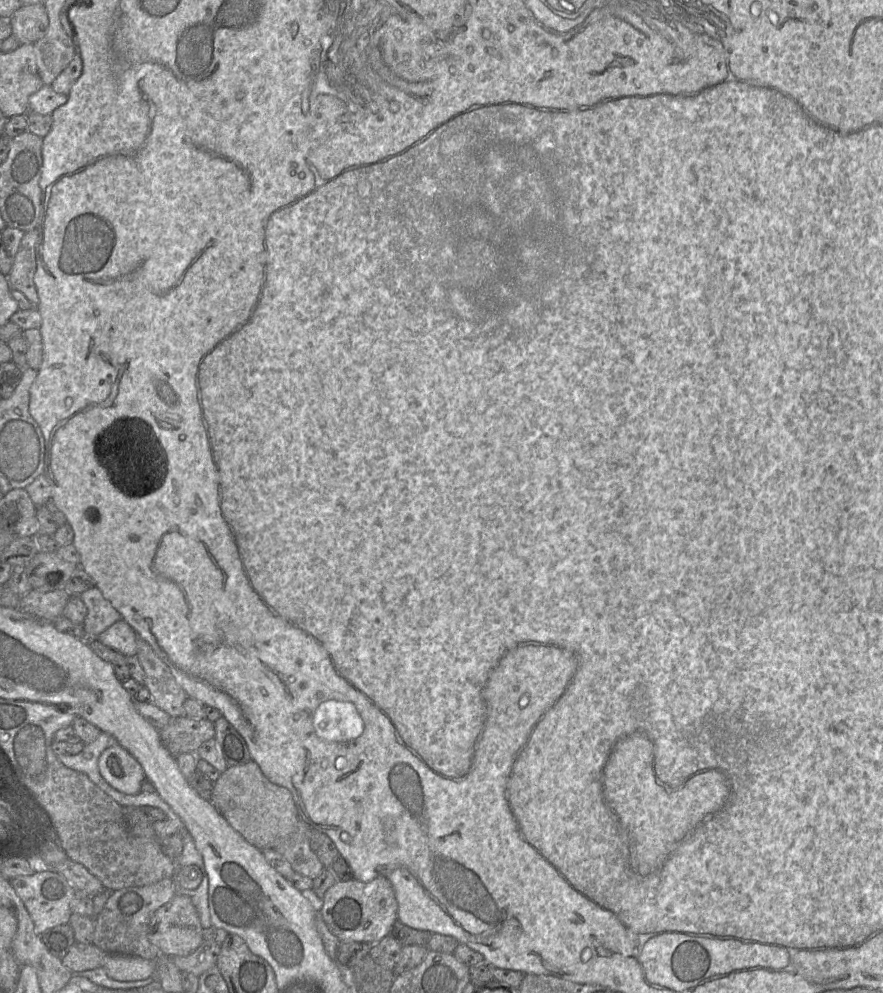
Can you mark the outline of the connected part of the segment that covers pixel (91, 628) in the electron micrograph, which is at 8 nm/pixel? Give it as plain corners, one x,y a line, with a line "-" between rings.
97,587
84,591
80,598
87,607
83,623
87,640
96,639
114,623
122,620
120,613
104,598

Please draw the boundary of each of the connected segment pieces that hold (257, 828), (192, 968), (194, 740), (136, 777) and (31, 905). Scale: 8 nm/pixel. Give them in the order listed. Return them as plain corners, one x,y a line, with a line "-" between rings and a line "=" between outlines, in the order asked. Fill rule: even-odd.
254,760
229,766
214,782
210,802
243,838
260,850
274,849
297,828
299,814
289,789
271,782
=
211,931
202,944
187,956
171,957
181,972
189,972
197,977
216,965
221,946
211,938
=
171,717
159,734
163,745
176,758
183,753
196,753
204,742
215,737
215,726
208,719
=
119,743
101,753
98,769
104,780
116,790
129,795
141,791
145,779
143,768
=
39,871
32,875
17,876
10,882
29,912
38,935
55,926
69,923
72,914
70,903
76,890
61,873

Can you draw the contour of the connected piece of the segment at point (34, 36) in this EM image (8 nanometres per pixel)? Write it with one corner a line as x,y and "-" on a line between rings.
44,4
22,5
8,21
20,44
34,44
44,37
49,25

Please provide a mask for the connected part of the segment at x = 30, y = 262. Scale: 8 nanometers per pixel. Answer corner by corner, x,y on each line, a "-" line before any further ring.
33,229
24,234
19,248
12,259
12,267
7,276
11,289
21,292
36,308
39,297
34,286
33,277
36,270
36,243
38,230

